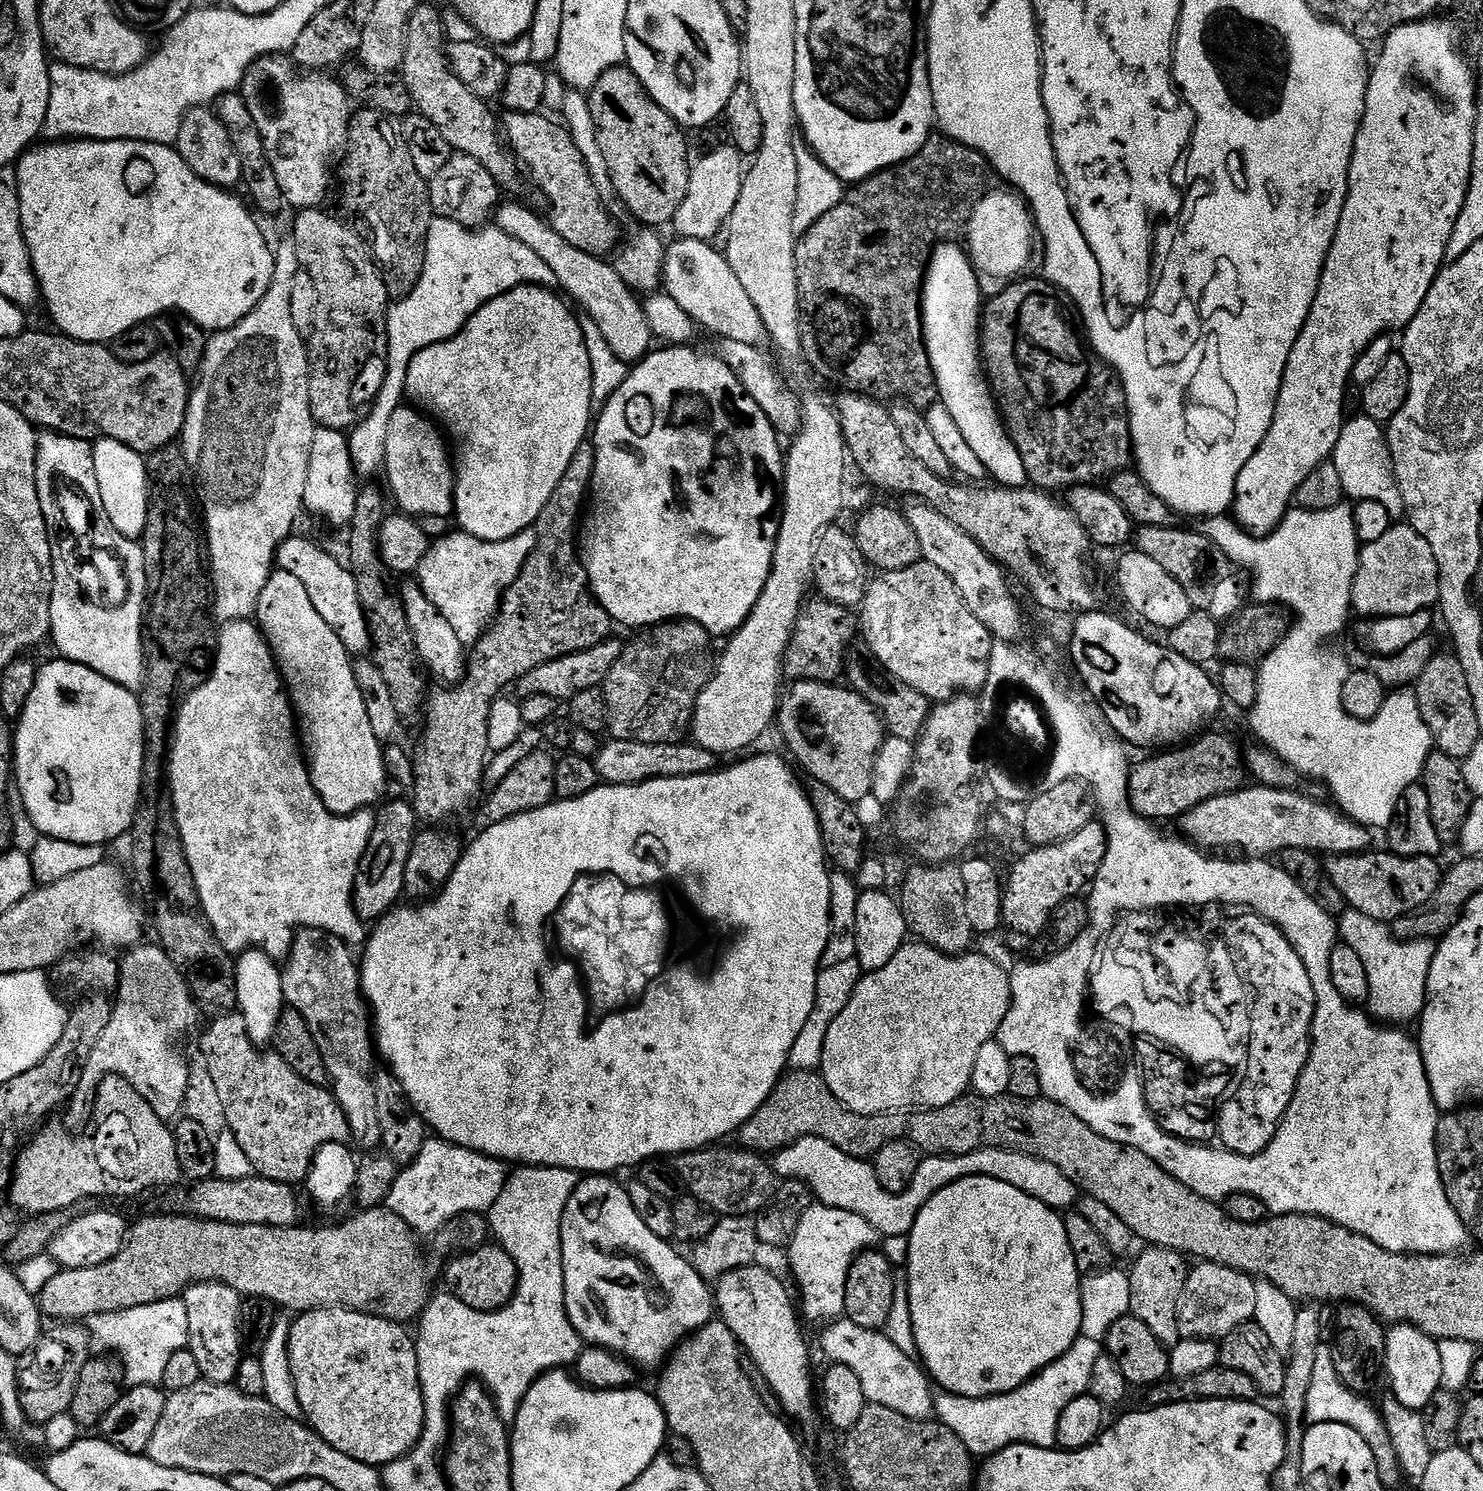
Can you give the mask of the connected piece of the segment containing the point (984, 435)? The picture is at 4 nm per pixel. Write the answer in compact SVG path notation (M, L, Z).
M956 242L937 244L932 255L928 257L928 270L924 274L924 290L922 293L922 315L924 317L924 345L928 351L928 361L936 379L936 391L939 403L954 418L958 430L962 430L962 438L970 445L970 450L982 462L985 473L993 476L995 483L1002 488L1023 488L1028 484L1026 466L1022 466L1022 454L1009 438L1004 422L1000 418L1000 410L996 406L996 397L992 395L992 385L988 382L982 363L980 350L980 326L982 323L982 299L980 300L981 277L969 259L969 253L961 249Z

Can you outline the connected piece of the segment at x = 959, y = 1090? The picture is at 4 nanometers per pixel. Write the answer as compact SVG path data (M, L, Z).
M923 942L905 943L904 947L898 950L898 954L894 954L894 958L890 958L890 962L882 966L882 970L861 975L850 1002L846 1002L846 1010L842 1010L842 1014L838 1014L838 1018L834 1018L834 1022L830 1025L818 1071L823 1076L826 1086L830 1086L834 1098L838 1098L838 1102L845 1104L850 1111L863 1116L950 1106L950 1102L959 1100L971 1089L974 1062L978 1062L978 1050L982 1050L986 1042L996 1038L996 1032L1002 1026L1011 1005L1012 982L1009 973L1003 972L990 957L979 956L976 950L969 950L959 956L950 956Z

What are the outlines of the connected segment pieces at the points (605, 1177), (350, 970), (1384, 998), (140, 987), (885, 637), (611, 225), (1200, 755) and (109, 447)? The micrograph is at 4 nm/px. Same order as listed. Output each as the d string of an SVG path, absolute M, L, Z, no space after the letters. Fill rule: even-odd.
M588 1174L577 1183L574 1194L570 1194L570 1202L566 1202L566 1210L562 1214L560 1229L562 1230L562 1258L564 1259L564 1297L566 1298L566 1314L580 1335L585 1345L605 1348L608 1352L615 1352L617 1356L631 1360L641 1369L652 1368L655 1364L663 1365L669 1359L670 1353L692 1333L706 1326L714 1319L714 1292L700 1277L698 1270L687 1255L679 1256L671 1247L669 1241L658 1238L638 1218L638 1210L630 1202L630 1194L622 1183L615 1184L613 1177L608 1174Z
M301 928L296 935L292 937L292 948L289 950L286 959L282 964L280 977L282 978L282 990L284 991L285 1005L294 1010L298 1010L298 1014L302 1014L302 1018L306 1018L306 1026L310 1026L310 1034L314 1034L314 1042L318 1042L318 1050L322 1050L322 1062L328 1071L328 1079L330 1081L330 1091L335 1096L338 1106L342 1110L342 1114L346 1114L346 1122L348 1123L349 1137L354 1141L355 1147L368 1148L364 1150L376 1150L382 1145L382 1126L378 1123L378 1094L376 1093L376 1077L374 1069L378 1064L378 1056L374 1051L374 1021L370 1015L370 1009L367 1000L364 999L364 989L360 986L360 969L358 967L357 957L352 957L353 949L342 938L338 938L334 934L330 934L326 930L318 930L317 928Z
M1345 910L1338 917L1338 936L1366 965L1366 978L1370 978L1366 1008L1372 1019L1388 1026L1408 1026L1404 1024L1419 1021L1437 941L1399 940L1385 921L1366 918L1366 914L1353 910Z
M149 942L141 943L131 950L123 953L120 960L120 982L114 989L114 1003L112 1004L112 1017L106 1025L106 1031L102 1038L98 1038L94 1050L90 1054L87 1064L82 1069L83 1079L99 1081L105 1076L120 1076L166 1122L172 1122L181 1115L184 1099L186 1098L188 1061L176 1049L176 1043L187 1034L192 1028L192 1023L198 1015L198 1005L193 999L192 991L189 988L189 981L185 973L180 973L181 965L168 955L163 947L155 948Z
M927 562L906 566L906 570L880 572L877 577L864 593L858 624L862 629L862 640L864 636L869 650L884 667L881 669L887 675L906 682L906 686L914 686L914 690L929 702L950 700L957 694L979 693L979 688L988 684L988 661L992 659L994 637L982 622L978 622L978 618L974 618L974 614L970 614L954 582L950 582L938 566Z
M539 111L532 113L511 112L503 117L502 131L523 171L536 183L536 188L548 199L546 219L574 250L586 250L586 254L607 257L617 251L622 240L620 228L608 213L600 197L601 185L584 165L582 150L574 144L574 138L559 119L551 120Z
M1220 732L1203 736L1183 746L1149 755L1152 756L1149 760L1142 761L1137 768L1135 765L1128 774L1128 807L1144 820L1175 821L1210 798L1238 791L1243 781L1240 779L1246 776L1242 748L1240 752L1239 746Z
M103 438L97 439L92 444L92 453L102 511L110 514L110 522L114 522L114 528L123 539L139 541L143 537L144 528L148 525L148 466L145 457L141 453L130 450L130 446L122 446L122 442Z

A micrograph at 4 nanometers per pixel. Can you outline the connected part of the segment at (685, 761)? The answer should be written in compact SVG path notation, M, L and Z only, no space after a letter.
M609 739L601 743L594 763L601 781L606 784L641 784L662 778L686 778L707 772L715 772L718 758L710 750L702 750L695 742L675 744L647 744Z

